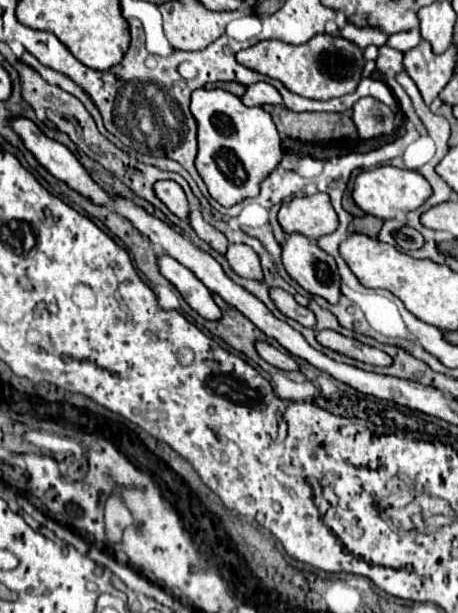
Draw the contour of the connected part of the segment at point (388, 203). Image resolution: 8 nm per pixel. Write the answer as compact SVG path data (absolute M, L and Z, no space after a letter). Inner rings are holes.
M382 165L382 167L362 171L356 177L354 191L352 191L356 205L364 213L380 217L380 219L394 219L398 211L408 213L408 211L420 207L430 195L432 195L432 187L428 185L428 181L418 171L398 169L398 167L390 167L390 165Z

